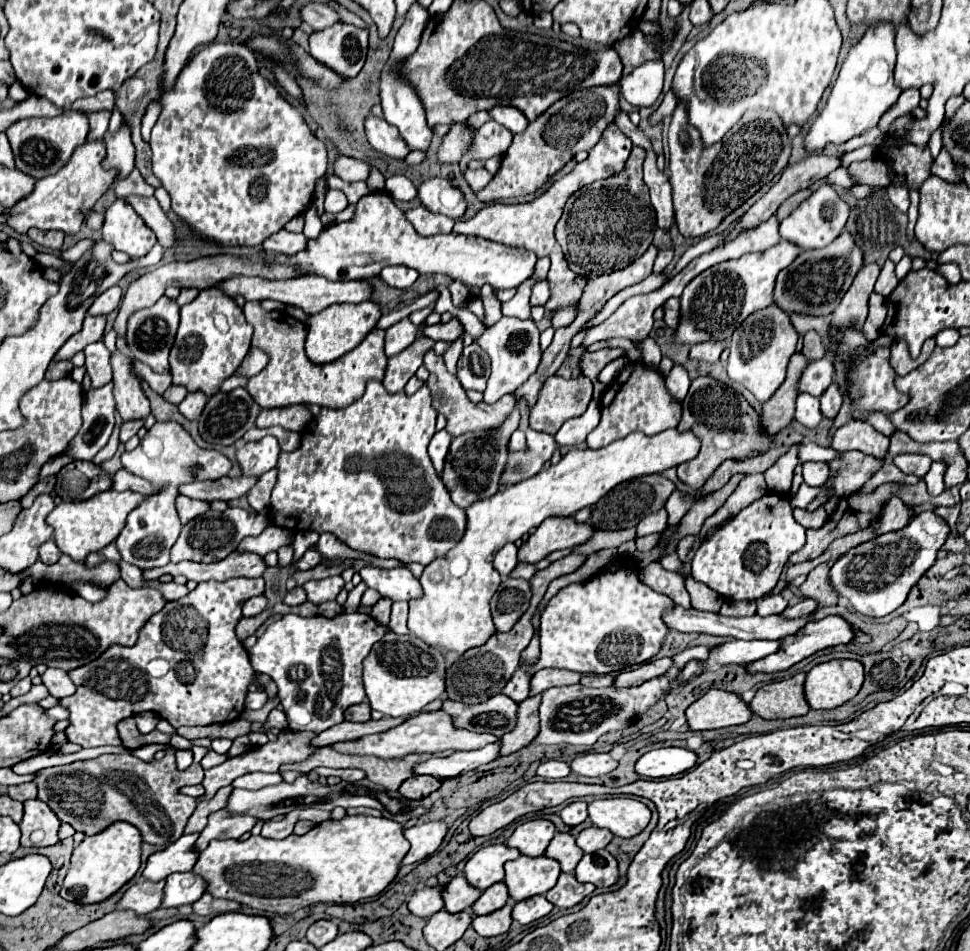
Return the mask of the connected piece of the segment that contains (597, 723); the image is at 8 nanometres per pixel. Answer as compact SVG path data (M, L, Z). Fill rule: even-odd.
M653 678L653 680L649 680L649 682L645 682L645 684L637 686L637 688L615 688L615 686L609 686L609 688L585 688L581 684L549 688L549 690L545 690L541 694L541 706L539 706L541 732L535 738L535 744L583 744L583 746L593 746L601 734L625 728L639 714L643 714L655 702L659 702L663 698L663 690L669 688L667 682L669 682L667 678Z

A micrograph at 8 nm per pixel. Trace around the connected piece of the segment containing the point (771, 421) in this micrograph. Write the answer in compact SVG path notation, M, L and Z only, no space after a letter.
M801 352L791 356L789 362L789 370L787 370L787 378L785 382L779 386L779 390L769 398L769 402L763 404L763 412L761 412L761 424L763 424L763 432L775 436L781 428L785 428L791 420L793 420L793 412L795 412L795 394L797 394L797 382L801 376L801 370L807 366L809 362L805 360L805 356Z

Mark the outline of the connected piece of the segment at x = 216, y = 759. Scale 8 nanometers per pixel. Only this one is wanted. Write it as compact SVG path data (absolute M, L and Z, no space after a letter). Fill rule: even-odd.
M211 748L208 750L207 754L204 756L204 762L200 762L201 766L204 770L208 770L214 766L217 766L223 762L225 762L227 759L229 759L230 756L227 754L217 754L215 751L213 751Z

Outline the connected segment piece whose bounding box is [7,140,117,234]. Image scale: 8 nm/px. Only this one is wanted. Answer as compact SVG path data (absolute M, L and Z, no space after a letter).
M85 142L75 150L67 166L53 176L41 178L35 182L35 190L29 198L23 198L17 206L13 206L7 214L9 226L17 232L27 232L29 228L39 230L61 230L65 234L77 234L85 216L91 212L93 204L109 190L113 184L117 170L105 170L101 166L105 158L105 142Z

